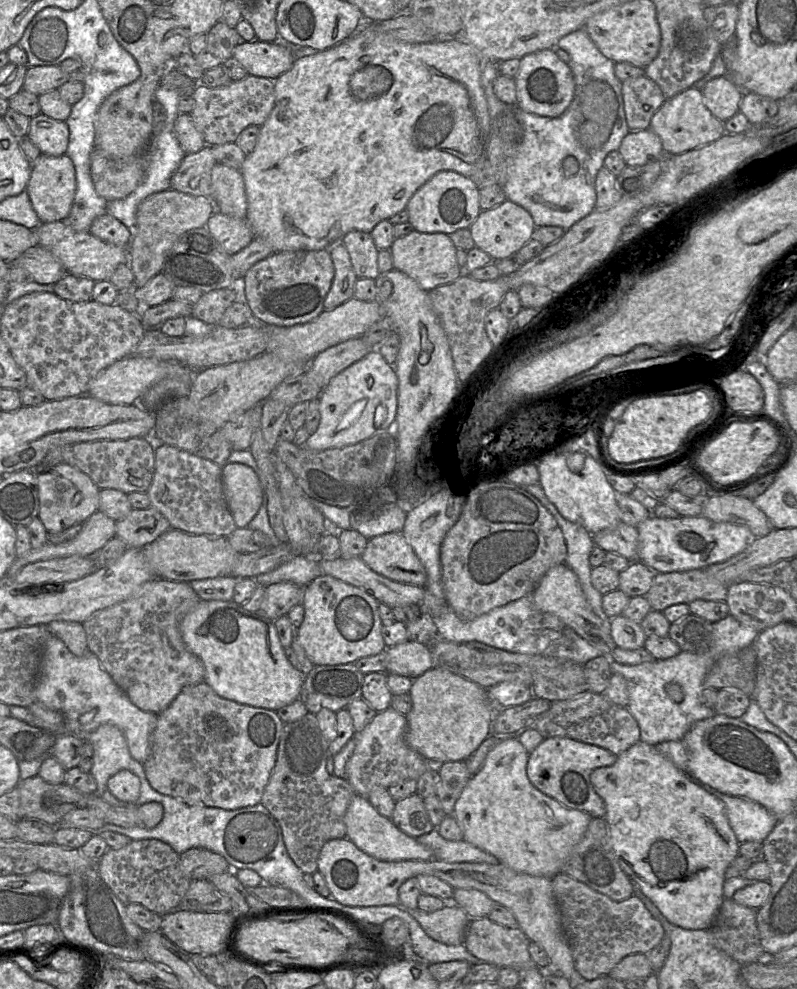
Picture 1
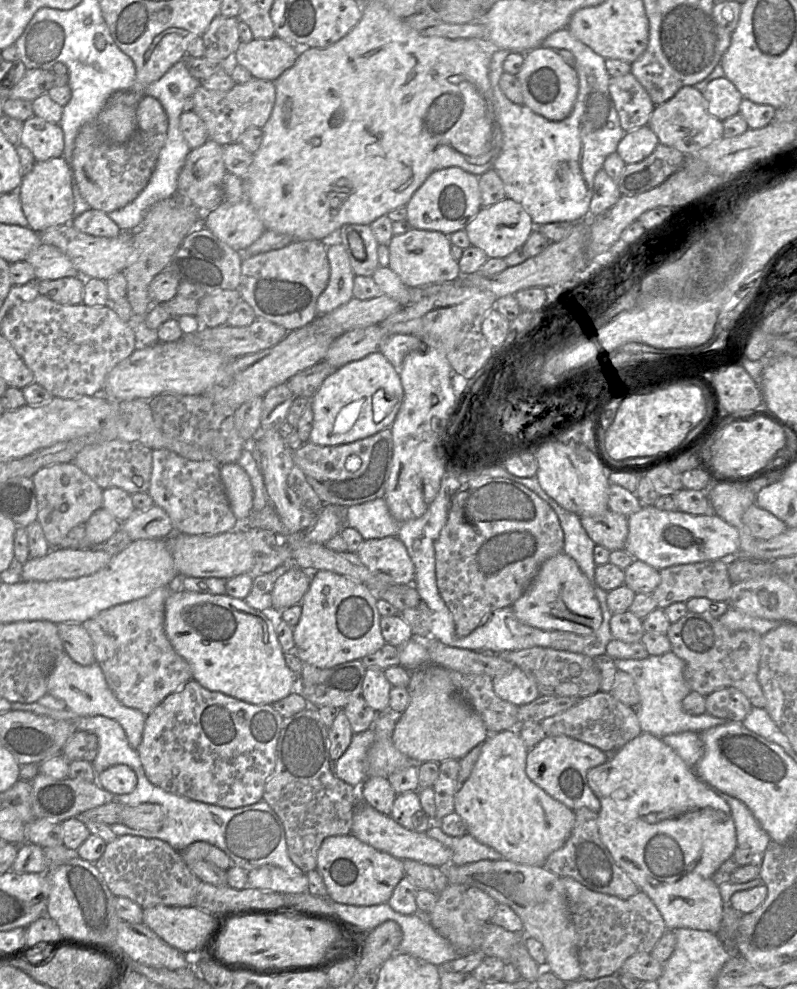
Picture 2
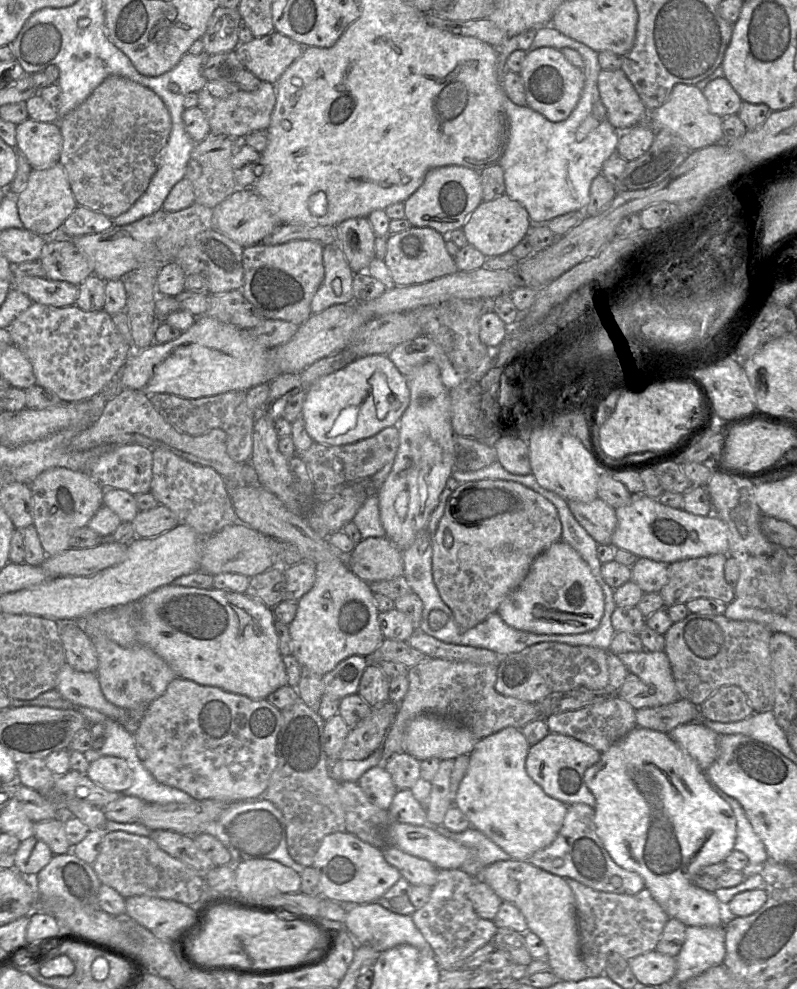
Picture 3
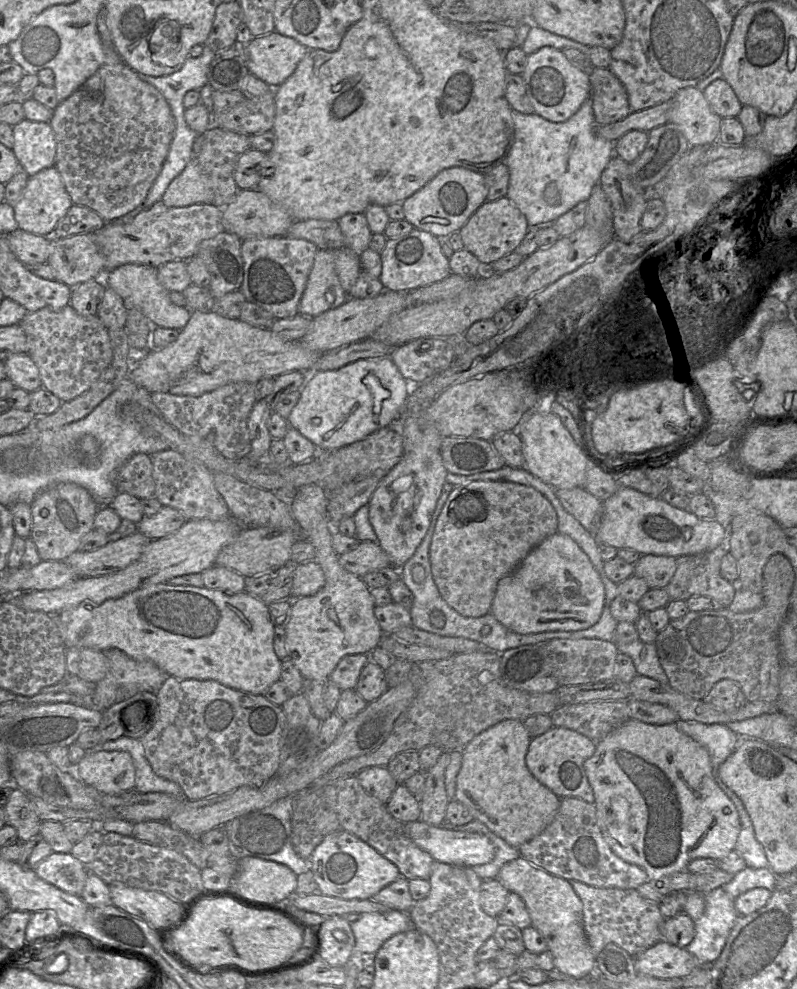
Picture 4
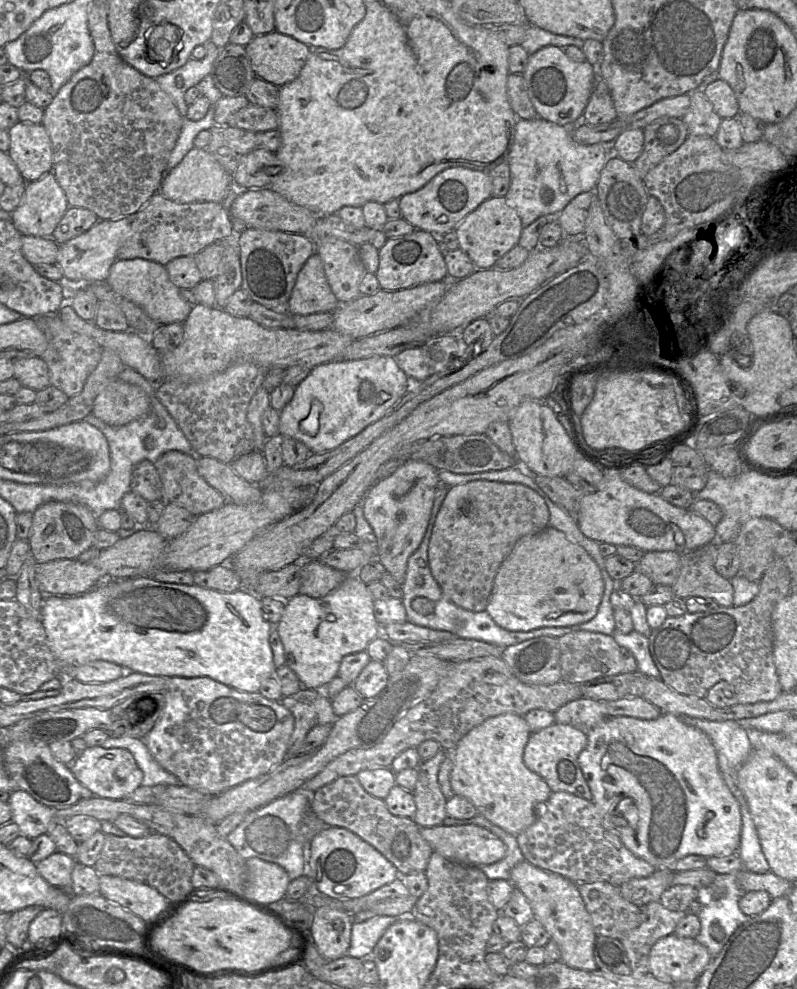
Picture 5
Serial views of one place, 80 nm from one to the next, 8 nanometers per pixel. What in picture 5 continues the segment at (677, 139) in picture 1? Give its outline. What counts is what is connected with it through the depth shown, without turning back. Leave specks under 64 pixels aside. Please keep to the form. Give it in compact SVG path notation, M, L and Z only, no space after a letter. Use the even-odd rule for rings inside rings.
M701 89L690 92L690 107L682 117L689 135L714 137L721 118Z

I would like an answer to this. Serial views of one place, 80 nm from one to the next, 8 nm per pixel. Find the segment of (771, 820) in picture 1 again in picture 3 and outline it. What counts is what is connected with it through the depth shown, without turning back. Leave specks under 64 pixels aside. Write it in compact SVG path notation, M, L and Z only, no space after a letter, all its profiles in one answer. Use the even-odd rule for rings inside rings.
M718 786L713 787L715 791L728 802L735 815L736 841L734 848L743 852L748 857L751 868L758 869L769 859L763 842L755 833L739 801L722 791Z

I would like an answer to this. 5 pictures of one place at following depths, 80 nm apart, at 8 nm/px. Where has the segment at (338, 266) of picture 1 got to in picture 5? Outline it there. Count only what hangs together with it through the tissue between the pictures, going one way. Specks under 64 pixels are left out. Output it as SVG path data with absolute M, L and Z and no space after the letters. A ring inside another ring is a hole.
M314 253L299 271L288 300L290 315L333 312L340 305L327 282L321 258Z

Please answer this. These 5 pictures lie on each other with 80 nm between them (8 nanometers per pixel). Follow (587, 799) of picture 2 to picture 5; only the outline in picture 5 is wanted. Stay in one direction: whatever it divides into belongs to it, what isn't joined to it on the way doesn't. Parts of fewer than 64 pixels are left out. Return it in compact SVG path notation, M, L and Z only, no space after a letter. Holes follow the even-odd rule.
M553 723L531 734L524 749L523 761L529 770L545 780L552 792L568 792L591 801L593 795L578 762L578 756L587 742L587 735L577 728Z

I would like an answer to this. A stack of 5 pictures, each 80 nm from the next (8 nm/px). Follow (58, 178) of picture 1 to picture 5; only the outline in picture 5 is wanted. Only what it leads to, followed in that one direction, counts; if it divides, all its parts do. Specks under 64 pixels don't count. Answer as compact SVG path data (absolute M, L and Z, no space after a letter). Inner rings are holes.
M52 172L26 183L19 206L11 221L22 236L51 238L69 204Z

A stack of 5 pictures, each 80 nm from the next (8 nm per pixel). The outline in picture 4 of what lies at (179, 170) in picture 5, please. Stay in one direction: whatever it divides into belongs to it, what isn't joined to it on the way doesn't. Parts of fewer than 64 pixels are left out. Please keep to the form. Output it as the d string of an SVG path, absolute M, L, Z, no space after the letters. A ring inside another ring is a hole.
M192 159L169 184L161 201L167 207L185 207L212 204L213 199L214 192L208 179L202 176L196 160Z

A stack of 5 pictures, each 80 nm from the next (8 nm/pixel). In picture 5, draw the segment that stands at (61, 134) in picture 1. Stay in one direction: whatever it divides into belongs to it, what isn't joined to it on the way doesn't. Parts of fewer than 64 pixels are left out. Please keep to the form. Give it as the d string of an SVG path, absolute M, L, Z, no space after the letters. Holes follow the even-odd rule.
M18 121L9 130L8 155L25 182L39 180L52 172L52 145L42 124Z

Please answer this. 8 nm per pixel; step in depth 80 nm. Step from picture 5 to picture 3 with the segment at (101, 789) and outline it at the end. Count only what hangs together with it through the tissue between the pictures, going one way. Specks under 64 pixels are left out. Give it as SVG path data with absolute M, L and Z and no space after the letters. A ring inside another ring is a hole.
M115 756L91 757L86 775L109 792L122 793L134 781L134 773L126 760Z

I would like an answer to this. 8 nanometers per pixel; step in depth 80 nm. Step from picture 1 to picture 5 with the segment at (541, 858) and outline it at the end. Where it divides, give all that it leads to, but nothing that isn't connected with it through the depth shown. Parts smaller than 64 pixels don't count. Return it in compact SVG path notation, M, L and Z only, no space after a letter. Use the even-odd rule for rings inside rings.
M505 713L490 717L474 727L459 741L451 771L451 786L454 794L468 799L477 809L478 815L482 815L516 837L535 822L541 805L552 793L545 780L524 764L524 749L531 734L532 731L524 716Z

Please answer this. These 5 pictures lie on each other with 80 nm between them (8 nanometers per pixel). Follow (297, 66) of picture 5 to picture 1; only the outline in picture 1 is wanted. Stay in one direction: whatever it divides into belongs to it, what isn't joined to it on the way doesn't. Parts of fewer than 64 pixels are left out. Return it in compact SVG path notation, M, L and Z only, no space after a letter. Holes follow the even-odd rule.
M253 40L240 42L234 49L232 61L243 67L249 75L277 79L294 63L294 56L281 41Z

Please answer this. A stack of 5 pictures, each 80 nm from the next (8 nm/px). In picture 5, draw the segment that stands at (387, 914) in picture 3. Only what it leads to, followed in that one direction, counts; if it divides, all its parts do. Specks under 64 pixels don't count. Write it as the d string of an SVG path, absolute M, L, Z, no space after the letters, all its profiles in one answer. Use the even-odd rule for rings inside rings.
M376 915L360 923L353 923L347 956L359 959L370 957L385 931L400 917Z

